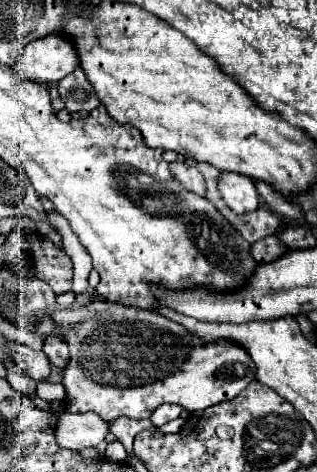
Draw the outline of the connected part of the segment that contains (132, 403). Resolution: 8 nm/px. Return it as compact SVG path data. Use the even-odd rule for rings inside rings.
M79 308L79 312L71 312L73 320L61 320L59 330L69 346L69 364L63 368L63 386L67 392L65 410L71 414L95 412L105 420L115 420L119 416L125 418L149 418L153 410L165 402L179 404L187 412L205 410L213 404L235 398L239 392L253 382L253 362L239 346L231 342L213 342L205 344L195 334L189 334L181 324L167 320L159 314L149 314L145 310L129 308L129 316L125 318L101 318L91 308Z

